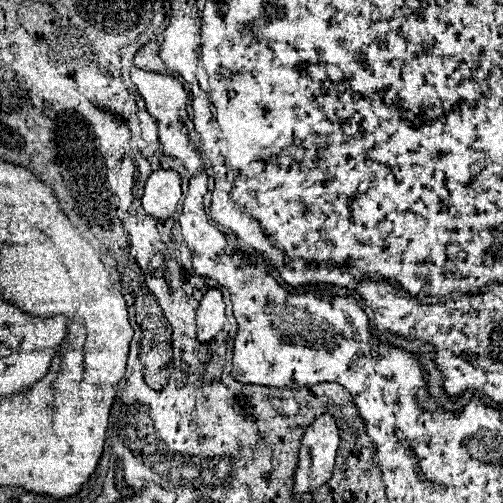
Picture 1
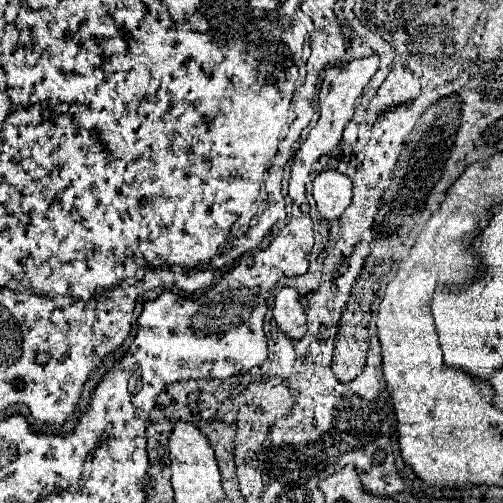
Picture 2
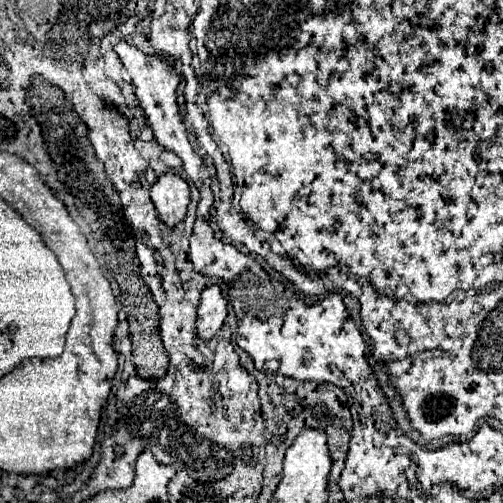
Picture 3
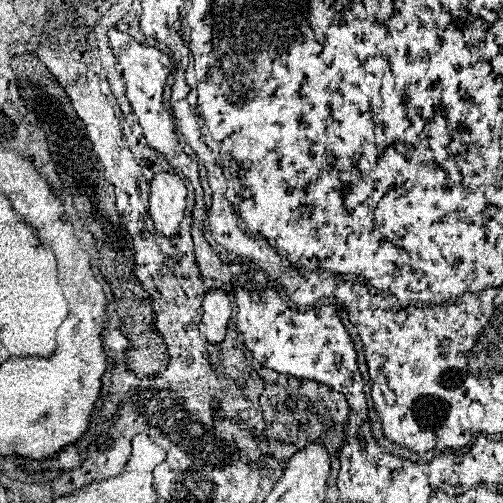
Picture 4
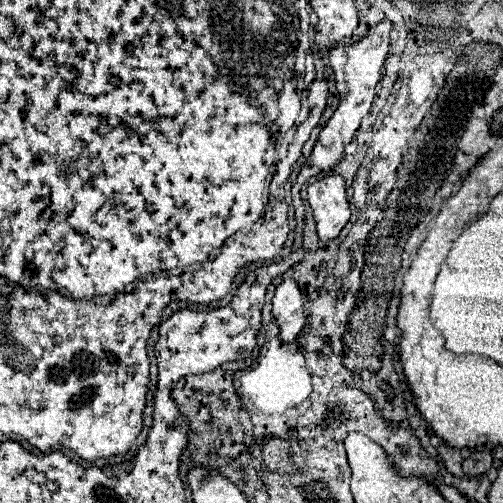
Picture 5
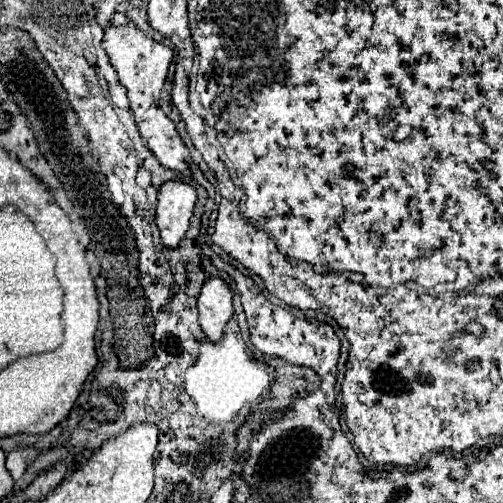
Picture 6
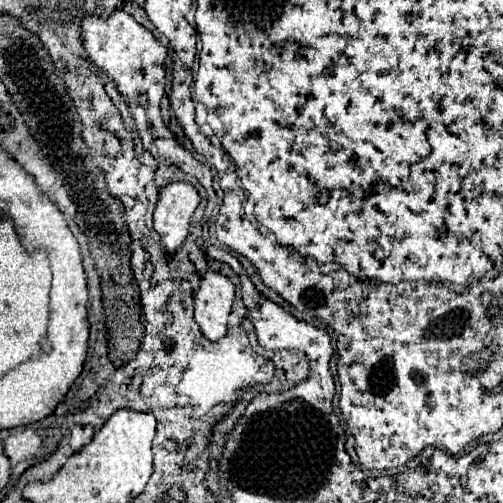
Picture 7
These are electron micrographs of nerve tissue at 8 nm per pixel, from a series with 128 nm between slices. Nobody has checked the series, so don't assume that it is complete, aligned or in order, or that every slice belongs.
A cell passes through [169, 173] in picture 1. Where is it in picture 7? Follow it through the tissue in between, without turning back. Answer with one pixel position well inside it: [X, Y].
[173, 214]

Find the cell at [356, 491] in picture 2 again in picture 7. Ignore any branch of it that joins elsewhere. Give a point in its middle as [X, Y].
[118, 463]

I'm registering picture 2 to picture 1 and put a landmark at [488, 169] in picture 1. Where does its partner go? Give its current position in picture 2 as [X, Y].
[18, 168]

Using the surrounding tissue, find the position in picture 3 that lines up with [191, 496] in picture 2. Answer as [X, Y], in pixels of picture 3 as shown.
[311, 496]

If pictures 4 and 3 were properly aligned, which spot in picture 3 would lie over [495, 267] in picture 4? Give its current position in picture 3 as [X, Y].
[493, 262]

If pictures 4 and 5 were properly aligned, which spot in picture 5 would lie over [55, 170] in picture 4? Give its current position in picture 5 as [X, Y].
[448, 171]

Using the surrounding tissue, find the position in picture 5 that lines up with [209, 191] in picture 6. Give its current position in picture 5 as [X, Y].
[293, 191]

